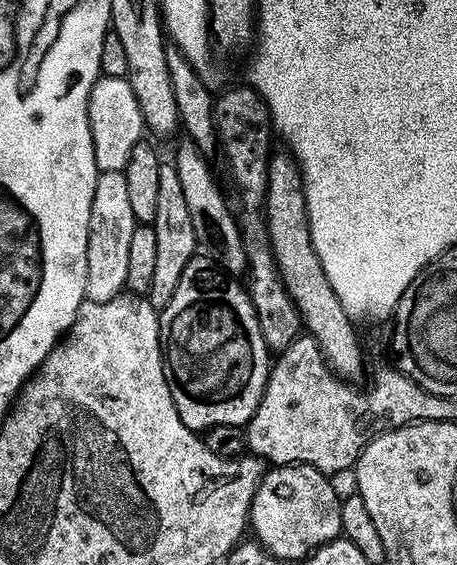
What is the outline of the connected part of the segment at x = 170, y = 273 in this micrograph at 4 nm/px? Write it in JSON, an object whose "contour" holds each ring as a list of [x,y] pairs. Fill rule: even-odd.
{"contour":[[[161,163],[158,174],[158,214],[152,223],[152,229],[158,238],[158,251],[154,257],[154,279],[150,282],[147,299],[156,309],[162,309],[174,289],[178,286],[178,278],[182,278],[182,270],[186,270],[186,262],[197,255],[198,245],[194,234],[194,222],[190,222],[190,210],[186,206],[186,198],[182,194],[182,182],[176,173],[175,163]]]}

